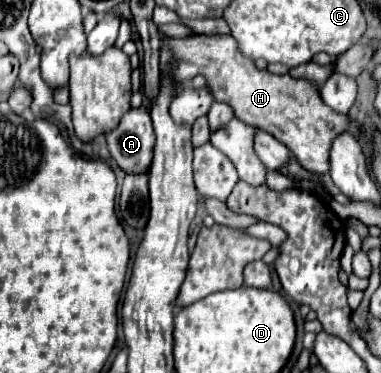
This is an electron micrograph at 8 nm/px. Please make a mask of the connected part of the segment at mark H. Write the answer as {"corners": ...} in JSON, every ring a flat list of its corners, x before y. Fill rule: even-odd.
{"corners":[[194,35,188,39,162,39,160,71,162,71,162,75,168,75,170,79,174,79,176,85,190,81,196,75,204,75,216,101,230,103,234,107,238,119,242,119,244,123,250,123,252,127,268,131,278,141,286,143,286,147,290,147,290,151,298,159,298,163,304,169,318,173,318,175,324,175,330,171,330,147,338,135,350,133,352,137,360,137,360,125,356,121,352,121,348,115,340,115,340,113,332,111,330,107,326,107,322,103,318,85,314,81,294,79,290,75,274,75,268,69,258,69,254,65,254,61,250,61,248,57,242,55,242,51,238,49,238,43,232,35],[174,57,178,61,176,67,172,67]]}

